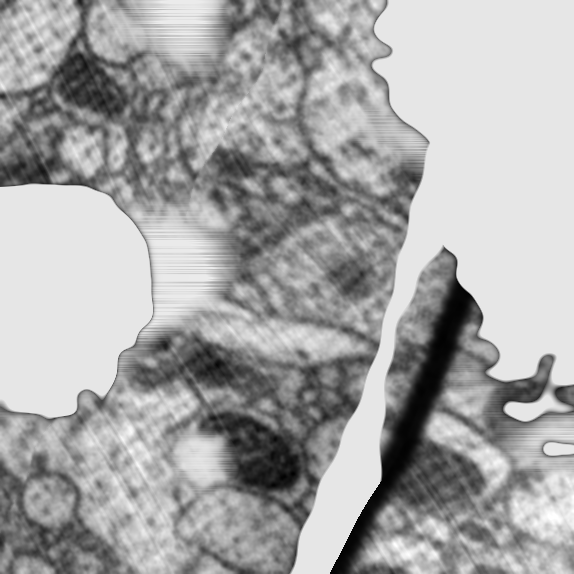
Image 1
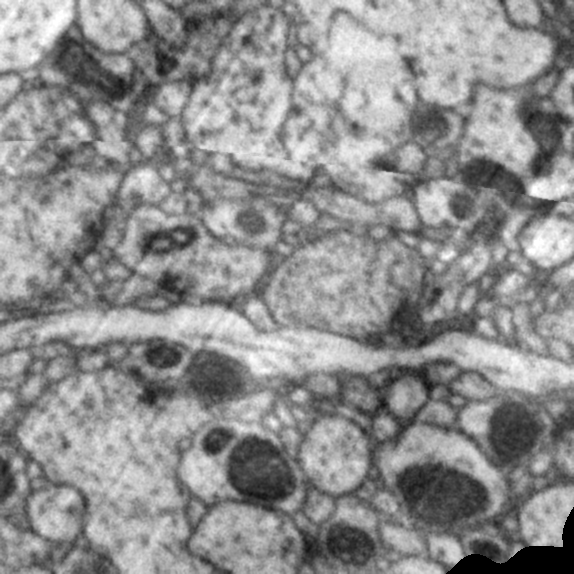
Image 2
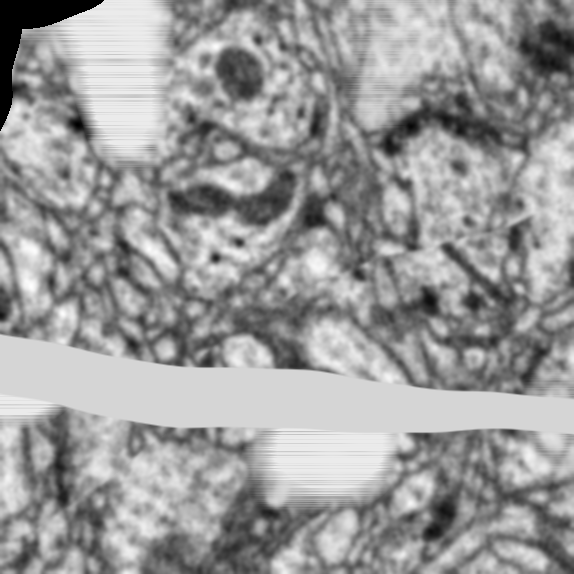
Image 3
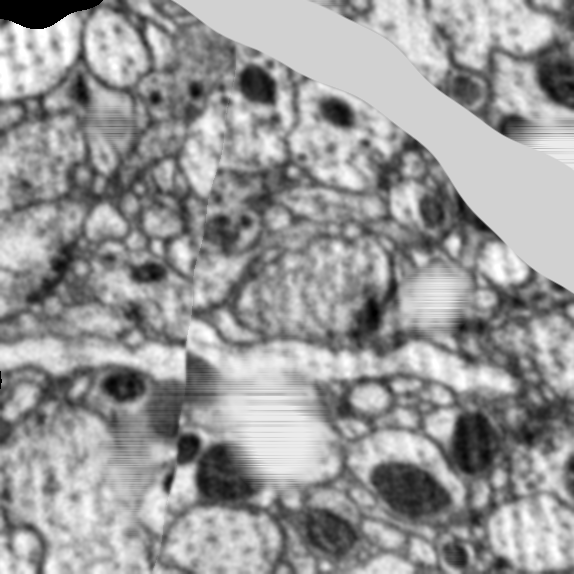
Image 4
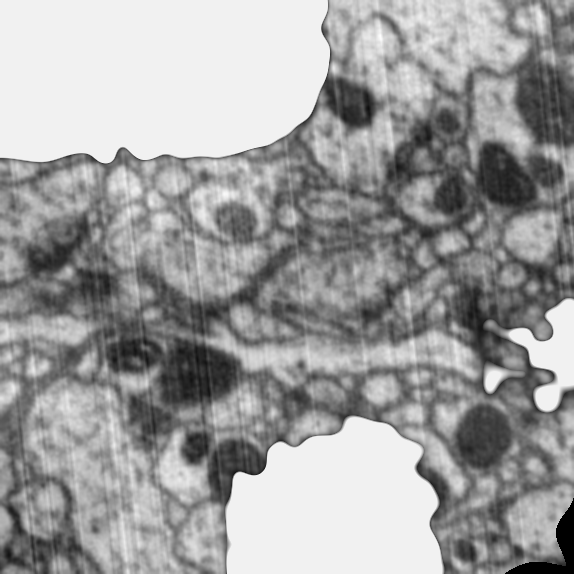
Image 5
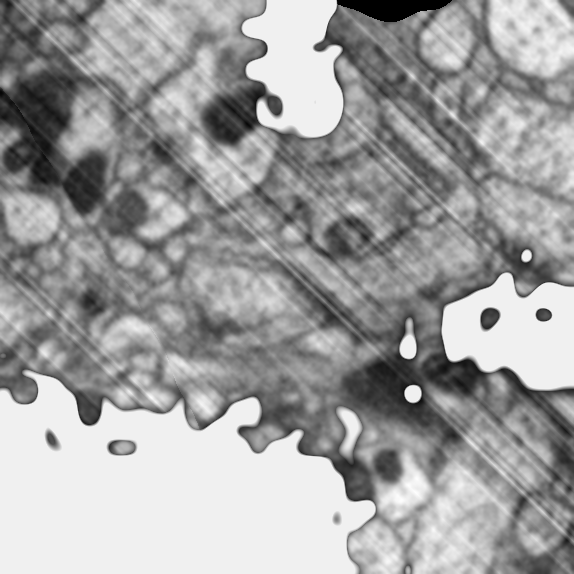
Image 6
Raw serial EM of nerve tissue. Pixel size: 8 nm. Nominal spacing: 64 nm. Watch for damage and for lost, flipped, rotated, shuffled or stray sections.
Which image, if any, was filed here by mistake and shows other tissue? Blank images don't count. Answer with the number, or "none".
3

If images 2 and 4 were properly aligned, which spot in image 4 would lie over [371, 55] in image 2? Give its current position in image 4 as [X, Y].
[409, 18]

